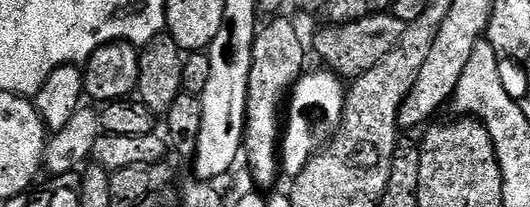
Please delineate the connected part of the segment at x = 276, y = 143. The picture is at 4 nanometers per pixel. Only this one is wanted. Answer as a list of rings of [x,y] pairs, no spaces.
[[[276,17],[259,28],[254,41],[254,57],[250,69],[250,85],[248,86],[248,121],[244,132],[243,154],[248,155],[246,167],[251,171],[253,181],[257,188],[268,187],[282,171],[282,112],[286,107],[286,100],[296,86],[297,79],[305,74],[304,43],[296,32],[296,27],[285,17]]]

